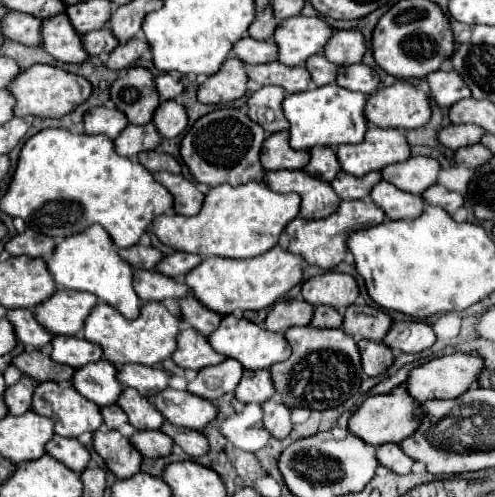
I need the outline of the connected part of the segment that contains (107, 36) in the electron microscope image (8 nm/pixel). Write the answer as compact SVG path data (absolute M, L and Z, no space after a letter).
M106 28L94 30L94 32L82 36L82 48L86 50L86 54L90 58L92 56L100 56L100 54L110 54L116 46L118 46L118 40Z

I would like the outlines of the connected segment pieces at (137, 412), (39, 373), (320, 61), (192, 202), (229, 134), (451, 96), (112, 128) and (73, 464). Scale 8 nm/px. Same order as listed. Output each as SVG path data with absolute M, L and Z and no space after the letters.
M124 388L116 404L126 412L128 422L136 430L158 430L164 422L162 414L158 414L154 406L150 406L150 402L144 396L140 396L134 388Z
M30 350L30 352L22 352L18 354L12 364L16 368L20 368L20 372L24 376L30 376L36 384L40 382L70 382L74 368L70 366L58 366L50 356L46 356L40 350Z
M314 54L306 60L306 70L310 72L312 76L312 82L316 86L326 86L326 84L332 84L334 82L334 74L338 70L338 66L334 66L332 62L326 62L324 54Z
M158 172L158 174L154 174L154 178L174 196L176 214L182 214L182 216L198 214L198 210L204 202L204 194L196 188L194 182L186 180L184 176L174 176L174 174L166 174L166 172Z
M220 108L202 116L194 122L194 126L188 128L180 142L180 156L182 162L190 168L190 174L196 178L196 182L202 182L206 186L242 186L264 176L264 168L260 164L260 146L264 138L266 132L262 126L250 122L244 112L236 108Z
M454 70L432 72L426 80L430 86L430 96L434 96L434 102L440 108L450 108L454 102L472 96L468 86L462 82L462 78L458 78L458 74L454 74Z
M90 108L84 114L84 134L88 136L96 136L96 134L104 134L106 138L116 138L116 134L120 134L120 130L128 126L126 116L120 114L120 110L116 108Z
M52 436L44 450L46 450L46 454L50 454L52 458L56 458L58 462L62 462L66 468L70 468L74 472L82 472L90 460L88 450L76 438L70 440L70 438L62 438L62 436Z

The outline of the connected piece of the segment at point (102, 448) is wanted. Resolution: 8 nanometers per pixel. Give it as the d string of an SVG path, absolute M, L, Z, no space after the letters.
M96 430L92 446L104 460L106 468L118 480L130 478L140 472L142 456L138 456L138 450L134 450L134 446L130 446L130 440L124 438L118 430L108 430L104 434Z

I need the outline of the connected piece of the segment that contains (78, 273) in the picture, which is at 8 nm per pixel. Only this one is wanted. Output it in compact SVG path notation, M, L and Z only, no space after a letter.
M94 224L88 226L84 232L64 238L52 252L52 256L46 260L46 266L58 286L90 292L96 298L104 300L112 308L116 308L124 318L138 318L140 300L134 294L132 288L132 268L128 262L124 262L110 242L110 236L102 226Z

